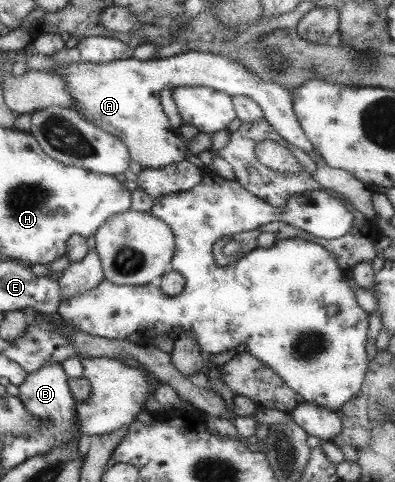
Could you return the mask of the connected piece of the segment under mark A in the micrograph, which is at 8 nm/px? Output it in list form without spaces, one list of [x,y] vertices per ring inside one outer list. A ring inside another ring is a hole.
[[[31,48],[25,53],[25,63],[27,70],[57,72],[66,92],[75,102],[77,113],[86,122],[115,136],[126,147],[130,161],[142,169],[158,169],[186,160],[186,142],[170,127],[158,99],[160,90],[182,85],[207,86],[225,92],[229,97],[242,95],[251,98],[263,112],[262,120],[283,138],[283,142],[297,154],[306,153],[313,160],[311,150],[314,148],[296,120],[288,90],[274,82],[256,78],[238,61],[230,60],[226,55],[187,50],[159,59],[136,60],[130,57],[110,62],[80,61],[57,65],[52,57],[38,54]]]

